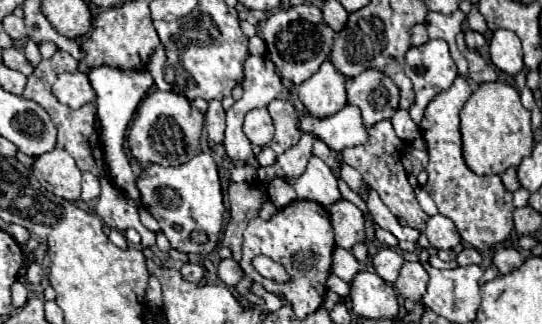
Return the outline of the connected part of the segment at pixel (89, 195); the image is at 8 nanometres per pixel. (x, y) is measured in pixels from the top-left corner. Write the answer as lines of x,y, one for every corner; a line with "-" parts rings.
83,172
83,194
81,194
81,200
83,202
91,202
99,194
101,194
99,178
95,174
91,174
91,172

